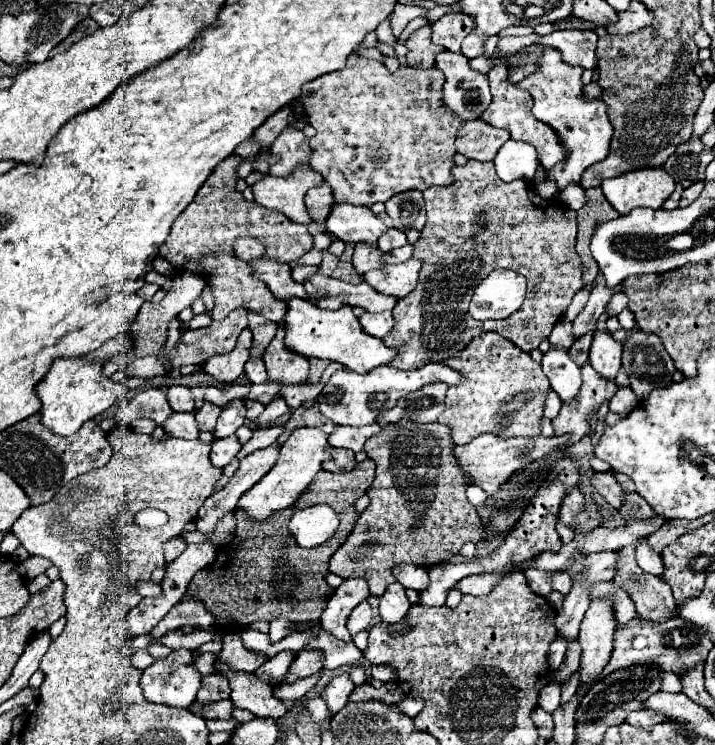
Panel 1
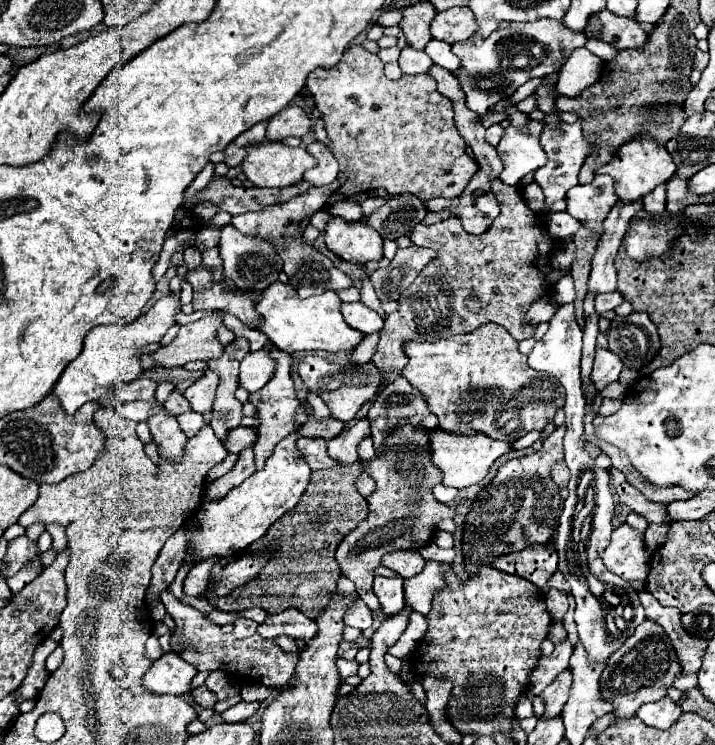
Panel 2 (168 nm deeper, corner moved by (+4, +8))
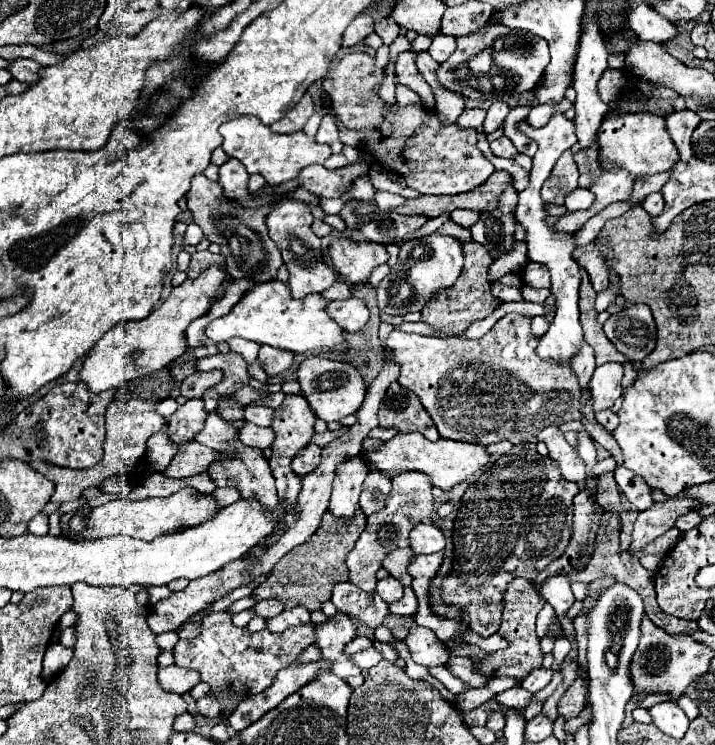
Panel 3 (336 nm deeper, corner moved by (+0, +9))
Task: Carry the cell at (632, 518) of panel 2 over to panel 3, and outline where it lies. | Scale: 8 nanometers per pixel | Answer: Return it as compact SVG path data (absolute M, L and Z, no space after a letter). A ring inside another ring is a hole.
M617 467L615 481L617 481L619 489L623 491L623 495L627 497L627 501L633 503L637 511L645 511L655 503L651 497L651 487L647 485L647 481L643 477L635 475L631 469Z

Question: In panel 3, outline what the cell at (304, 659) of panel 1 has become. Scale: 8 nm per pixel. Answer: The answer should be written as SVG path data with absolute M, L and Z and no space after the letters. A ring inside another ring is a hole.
M211 613L207 619L203 619L201 625L201 635L187 641L181 639L173 653L175 653L175 663L179 667L195 669L201 675L201 681L211 687L211 695L215 695L221 701L221 713L227 711L227 703L235 699L235 707L239 701L257 695L271 687L275 675L287 667L287 663L295 661L297 655L315 643L315 623L291 627L287 631L271 633L267 629L259 633L251 633L247 627L235 627L229 613Z

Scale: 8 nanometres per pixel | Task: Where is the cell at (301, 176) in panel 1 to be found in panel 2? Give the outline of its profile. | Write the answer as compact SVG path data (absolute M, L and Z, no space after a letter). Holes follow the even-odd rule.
M267 142L259 148L247 148L243 172L255 186L287 188L303 180L309 168L315 168L315 158L301 146L289 148L281 142Z

